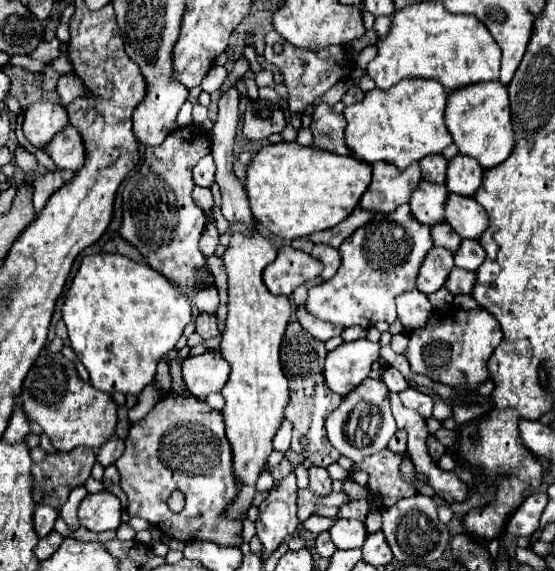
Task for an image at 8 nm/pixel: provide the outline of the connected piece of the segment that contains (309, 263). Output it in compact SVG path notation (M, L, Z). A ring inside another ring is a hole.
M281 247L277 259L265 267L263 281L275 295L291 295L299 285L321 275L321 261L305 251Z

